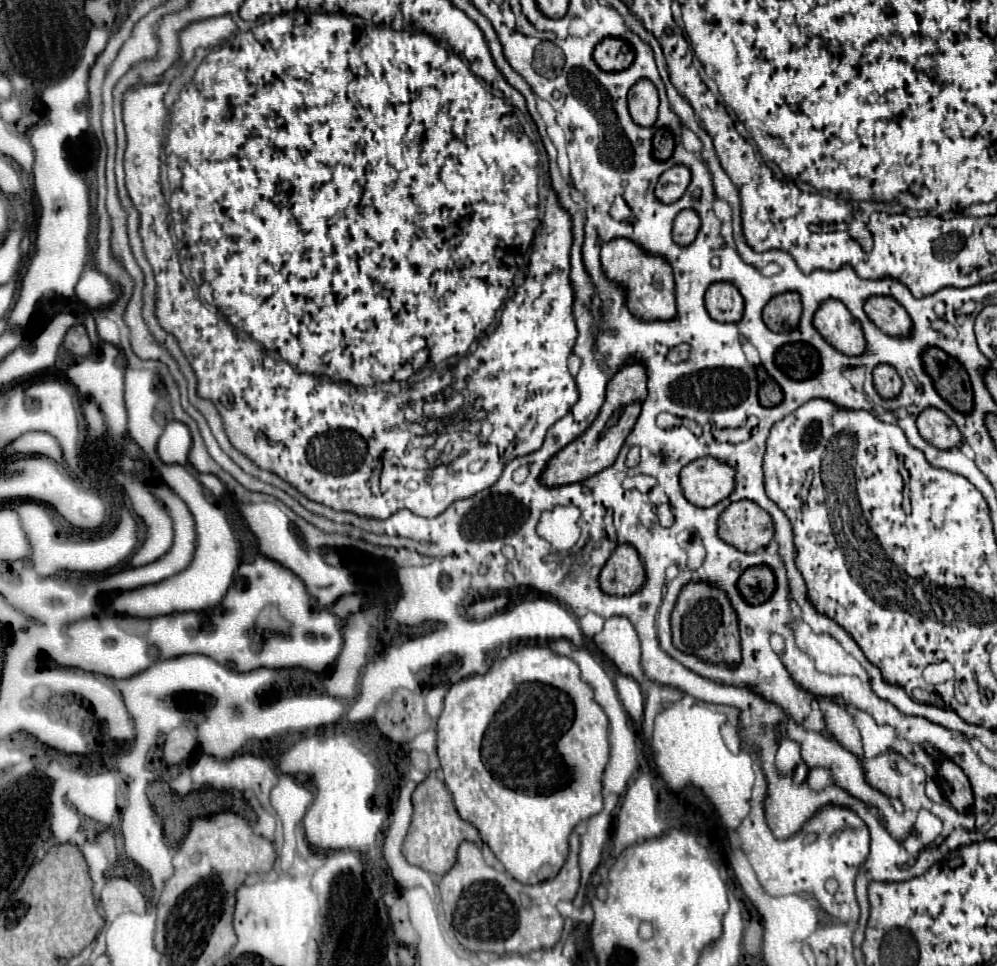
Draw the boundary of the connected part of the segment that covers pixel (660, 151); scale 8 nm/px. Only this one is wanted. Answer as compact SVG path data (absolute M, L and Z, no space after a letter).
M658 128L652 138L652 154L656 160L668 160L674 150L674 136L666 128Z

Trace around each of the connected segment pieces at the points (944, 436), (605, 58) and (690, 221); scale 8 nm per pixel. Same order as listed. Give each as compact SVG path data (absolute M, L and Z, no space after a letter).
M926 408L918 420L918 432L920 436L940 448L940 450L952 450L956 446L962 444L962 434L958 432L956 424L942 412L942 410L936 410L936 408Z
M604 38L594 48L594 60L604 72L620 72L632 64L634 52L632 52L630 44L624 40Z
M682 210L676 220L674 220L674 230L672 230L672 238L676 244L680 246L688 246L694 242L696 234L700 228L700 218L694 210Z

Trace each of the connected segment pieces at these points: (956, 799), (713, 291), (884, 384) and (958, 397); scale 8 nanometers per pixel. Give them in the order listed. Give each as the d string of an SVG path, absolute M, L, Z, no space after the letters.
M936 758L936 766L938 766L940 788L946 800L958 812L968 812L974 806L974 794L966 774L952 760L946 760L946 758Z
M716 282L706 292L706 310L716 322L738 322L744 314L744 298L730 282Z
M888 364L874 368L874 388L882 398L896 398L902 390L902 378Z
M928 348L924 352L926 372L934 380L936 392L960 414L970 414L974 410L974 392L966 368L938 348Z

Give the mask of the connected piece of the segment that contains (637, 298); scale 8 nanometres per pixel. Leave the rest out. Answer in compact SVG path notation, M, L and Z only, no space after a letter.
M618 238L606 242L600 252L602 270L608 280L616 282L622 290L626 290L626 306L628 310L642 320L674 320L676 318L676 298L674 298L674 276L672 268L660 256L648 256L638 244Z

